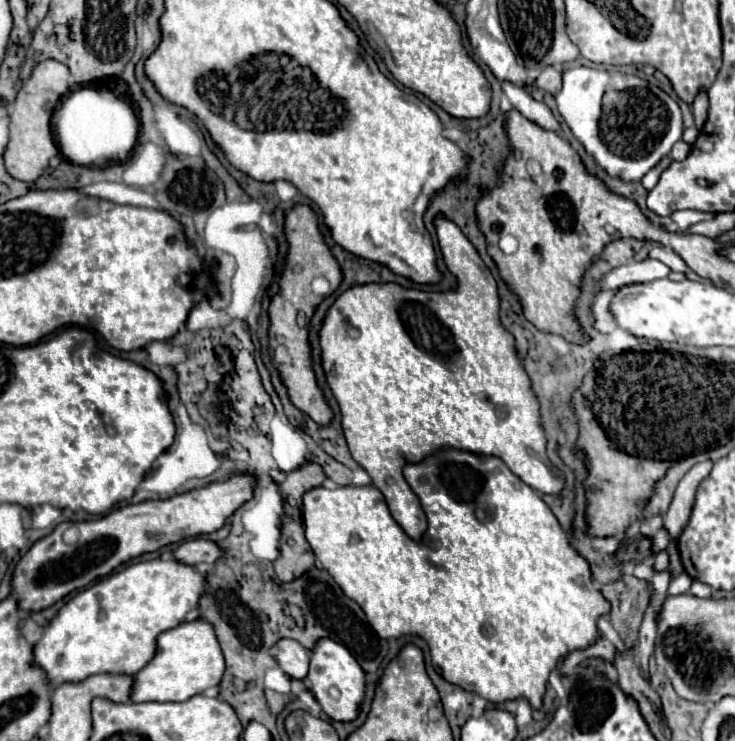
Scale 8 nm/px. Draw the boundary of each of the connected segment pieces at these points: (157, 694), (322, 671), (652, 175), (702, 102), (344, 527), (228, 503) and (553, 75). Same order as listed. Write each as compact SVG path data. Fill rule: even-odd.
M187 622L179 624L157 636L157 650L153 660L147 662L143 670L133 676L131 702L183 702L191 696L201 694L209 686L217 686L223 676L225 662L221 646L215 638L215 630L207 622Z
M321 638L315 642L315 648L311 650L311 662L309 662L309 680L311 680L311 692L323 712L339 722L349 722L357 718L359 706L363 702L365 694L365 672L357 664L357 660L351 656L351 652L337 644L331 638Z
M665 158L659 166L655 166L655 170L649 170L649 172L643 176L641 184L643 184L643 188L645 188L647 192L657 184L657 180L659 180L659 170L663 170L663 166L667 166L667 162L669 162L669 158Z
M701 92L701 94L695 98L695 102L693 102L693 106L691 106L691 108L693 108L695 124L697 124L697 128L701 130L701 128L703 128L703 124L705 124L705 118L707 118L707 108L709 108L705 92Z
M443 448L443 450L437 450L429 456L425 456L421 460L421 464L419 462L405 464L403 476L407 478L407 484L411 486L411 490L417 492L421 506L427 514L429 526L427 526L427 532L423 534L421 540L409 538L405 534L405 530L393 520L393 516L389 514L389 508L385 504L383 494L379 494L379 490L375 486L353 486L353 484L349 484L349 486L339 486L335 490L327 490L323 486L317 486L317 488L311 488L309 492L303 494L305 536L307 536L307 542L309 542L315 558L323 564L323 568L341 586L345 596L349 596L351 600L355 600L363 608L369 624L373 626L373 630L381 638L399 638L403 634L417 634L429 644L433 664L439 666L441 676L447 682L457 684L469 692L477 692L493 704L501 704L505 700L513 700L513 698L523 696L529 700L529 704L533 708L539 708L543 694L545 694L545 684L547 684L549 672L553 668L557 668L559 658L571 650L585 648L587 644L591 644L597 636L597 630L595 630L597 618L605 616L609 612L609 602L591 584L591 572L589 572L587 560L581 558L571 548L567 534L561 530L557 518L553 516L549 506L537 496L537 492L531 486L527 486L519 476L515 476L497 456L485 456L485 454L473 454L473 452L463 452L463 450L455 450L455 448Z
M231 474L227 480L213 482L205 488L191 490L169 500L145 500L113 510L103 518L85 522L61 522L49 536L37 540L15 566L11 578L11 594L23 612L39 612L53 606L73 590L89 586L93 580L107 576L117 566L145 552L155 552L161 546L209 534L219 530L225 520L253 496L255 480L251 474ZM69 528L79 530L79 540L67 544L63 532ZM159 534L159 538L155 538Z
M547 66L539 78L535 80L535 86L549 92L549 94L557 94L559 86L561 86L561 70L555 66Z

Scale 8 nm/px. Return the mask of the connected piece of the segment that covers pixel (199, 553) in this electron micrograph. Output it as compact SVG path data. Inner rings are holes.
M201 538L187 540L179 548L173 550L173 558L187 566L211 566L221 556L223 552L219 550L215 542L201 540Z

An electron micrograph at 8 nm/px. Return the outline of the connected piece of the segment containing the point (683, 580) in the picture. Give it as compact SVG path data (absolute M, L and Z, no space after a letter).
M681 572L679 576L675 576L669 584L669 594L685 594L689 592L689 586L691 586L693 578L687 574L687 572Z

